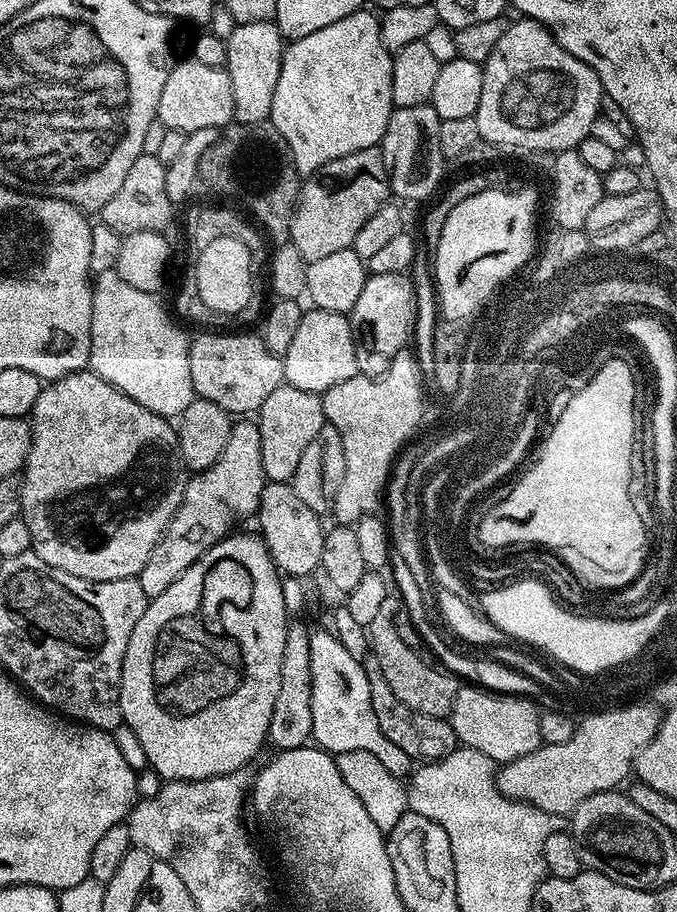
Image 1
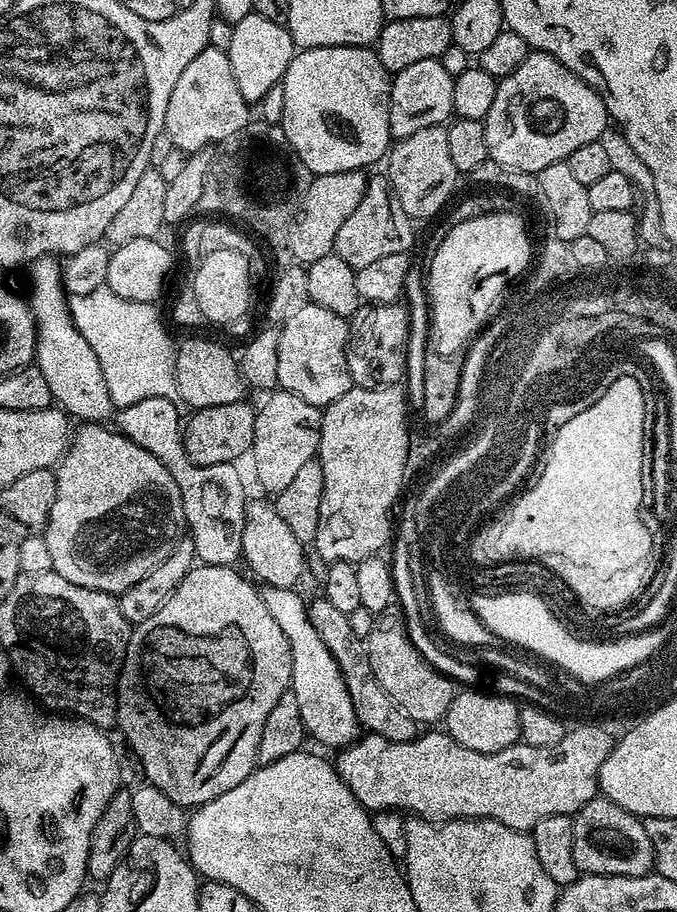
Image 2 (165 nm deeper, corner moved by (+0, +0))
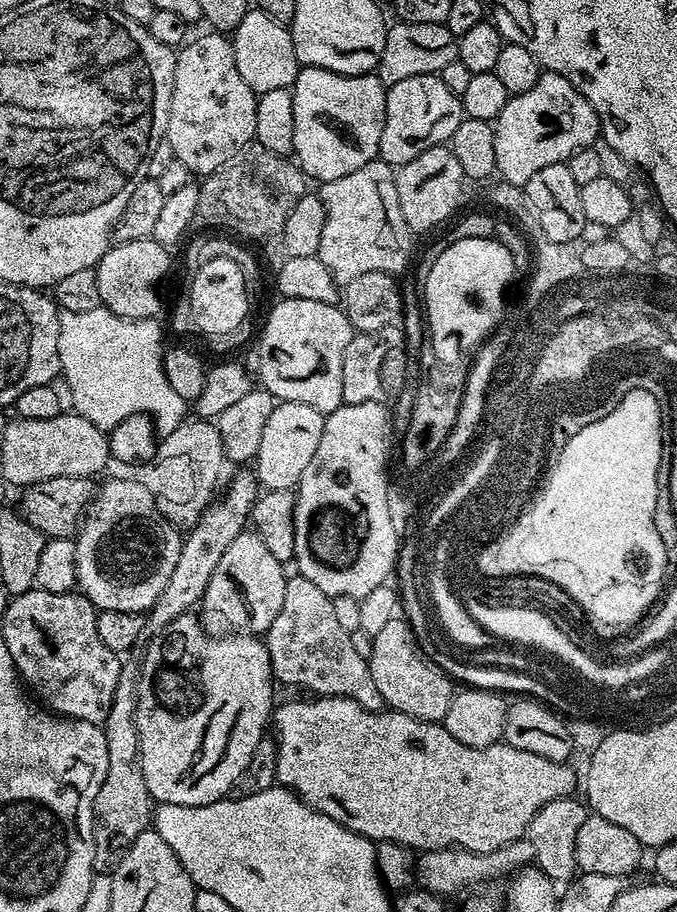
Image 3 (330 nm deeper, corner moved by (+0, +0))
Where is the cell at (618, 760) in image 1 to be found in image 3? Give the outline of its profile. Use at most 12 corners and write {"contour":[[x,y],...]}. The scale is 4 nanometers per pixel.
{"contour":[[341,696],[274,712],[275,783],[373,842],[493,852],[568,762]]}

